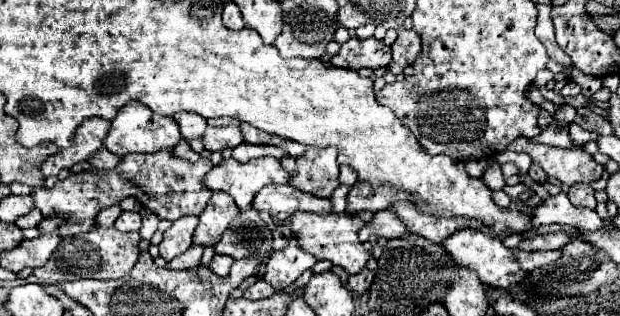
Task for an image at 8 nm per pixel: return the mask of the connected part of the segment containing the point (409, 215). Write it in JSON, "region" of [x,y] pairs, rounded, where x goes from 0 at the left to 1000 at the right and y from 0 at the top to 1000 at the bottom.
{"region":[[[637,636],[627,668],[634,668],[653,712],[656,725],[663,725],[666,737],[689,750],[698,769],[715,769],[715,750],[721,750],[721,737],[734,737],[734,725],[750,725],[750,718],[763,718],[782,737],[792,737],[782,712],[773,712],[769,699],[750,693],[750,687],[692,687],[676,674],[666,649],[656,649],[653,636]]]}

